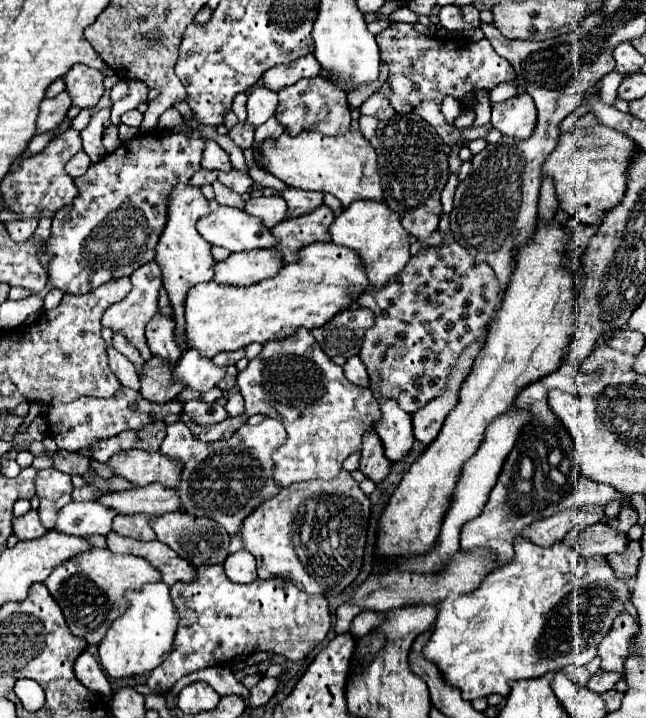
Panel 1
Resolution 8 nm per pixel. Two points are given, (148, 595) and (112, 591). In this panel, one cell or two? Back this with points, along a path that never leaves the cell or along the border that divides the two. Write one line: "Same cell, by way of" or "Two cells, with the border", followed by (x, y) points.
Two cells, with the border (114, 619), (117, 619), (118, 615), (125, 611), (127, 603), (124, 599), (124, 593), (128, 589), (138, 590), (146, 583), (161, 581)

